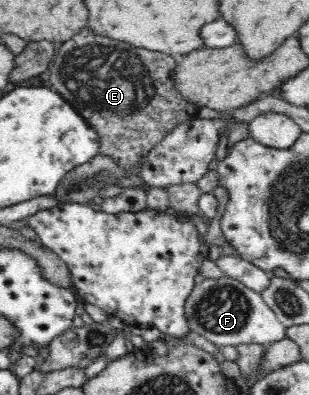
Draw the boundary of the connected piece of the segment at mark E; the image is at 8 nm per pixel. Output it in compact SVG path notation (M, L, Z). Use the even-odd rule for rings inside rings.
M88 28L64 43L47 72L57 92L100 138L98 154L112 159L127 176L137 173L147 153L176 125L197 117L198 108L189 105L172 86L177 58L124 47L124 43L103 39ZM96 51L100 53L98 59Z

